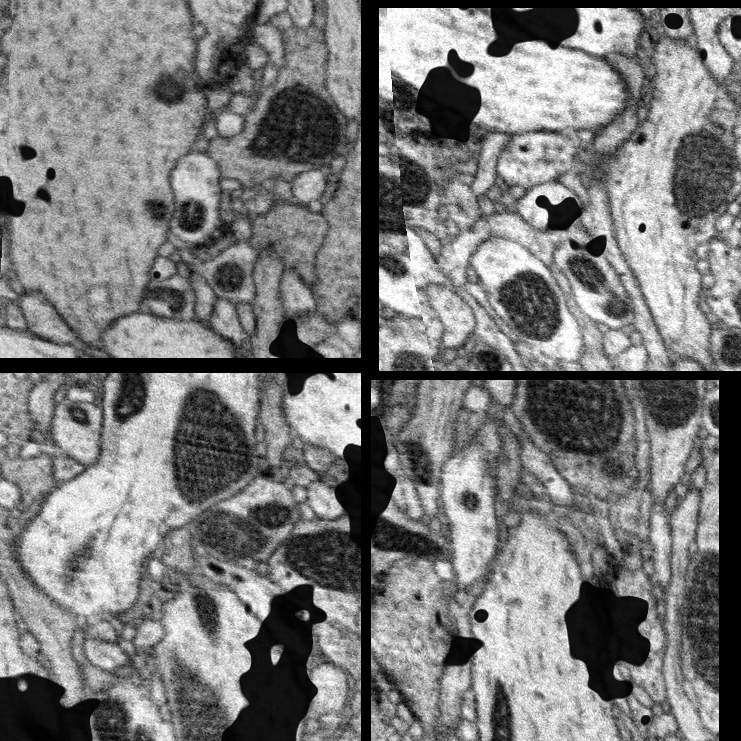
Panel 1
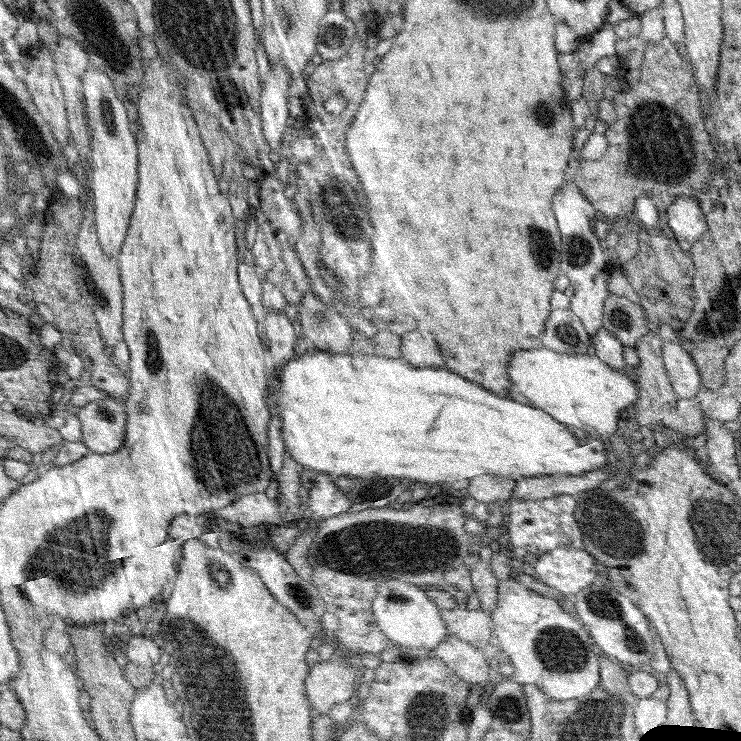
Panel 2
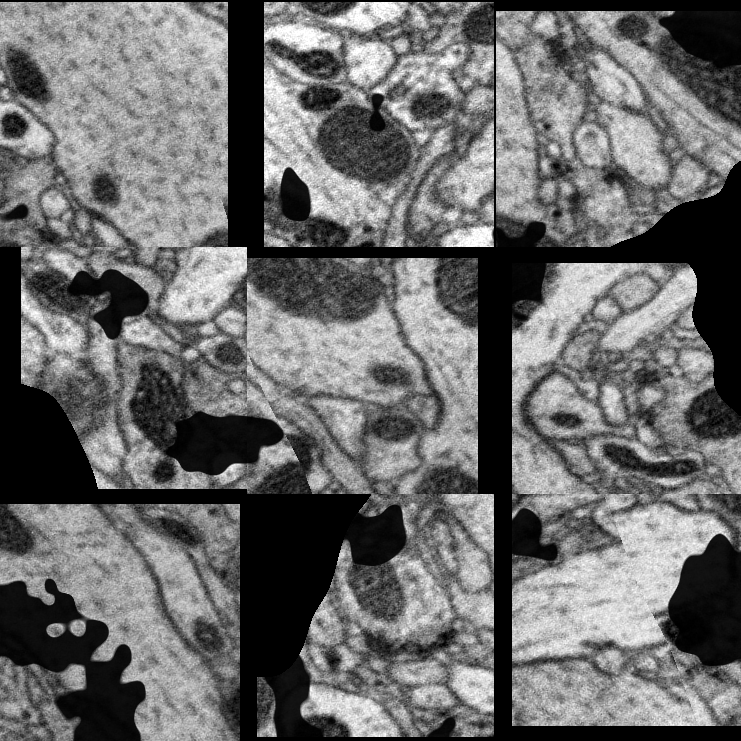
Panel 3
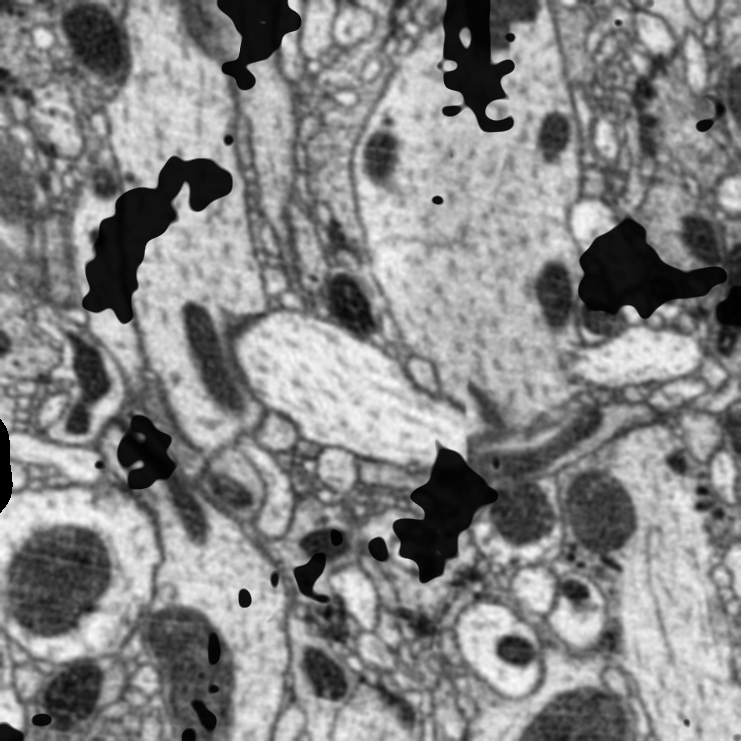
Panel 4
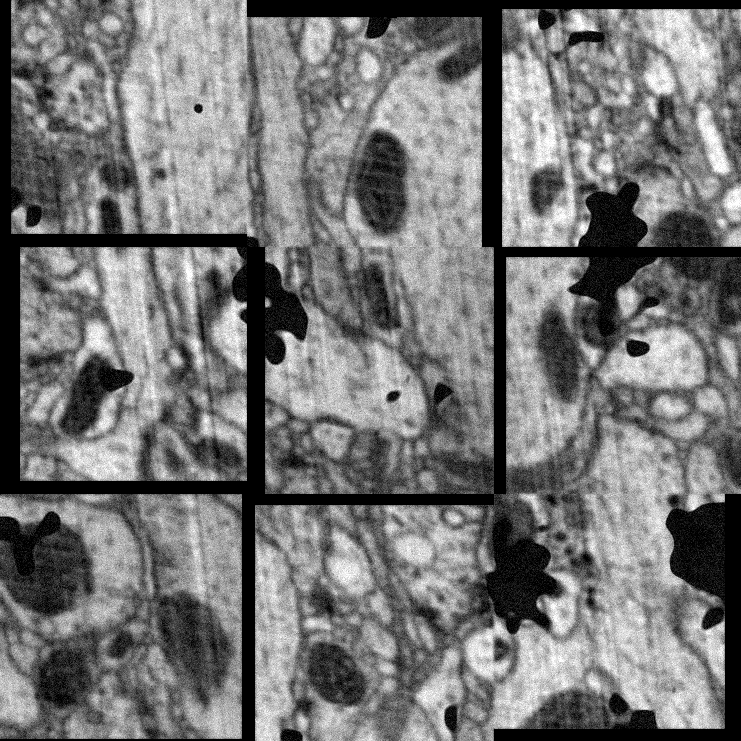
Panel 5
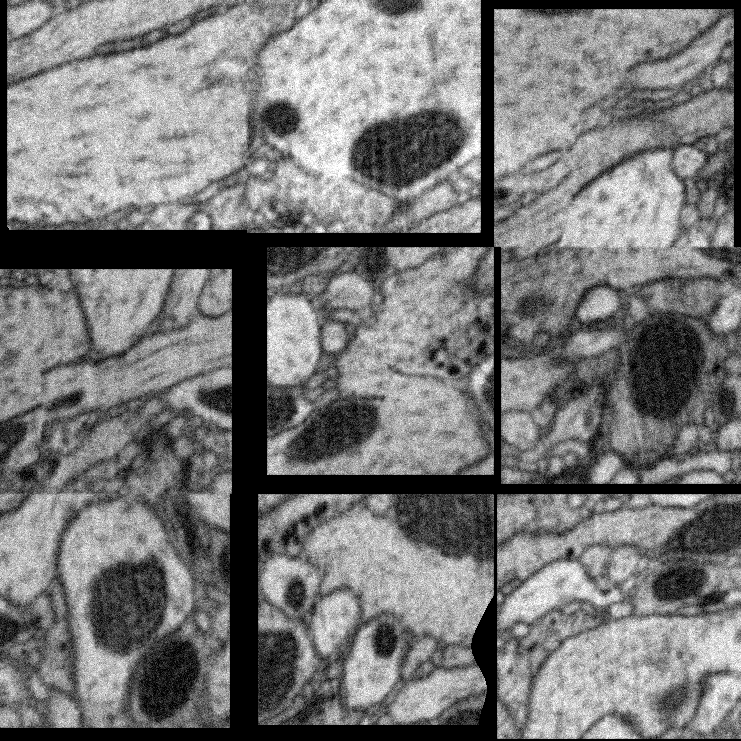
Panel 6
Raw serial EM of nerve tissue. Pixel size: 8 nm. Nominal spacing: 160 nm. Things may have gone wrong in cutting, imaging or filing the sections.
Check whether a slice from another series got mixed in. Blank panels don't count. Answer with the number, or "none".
none

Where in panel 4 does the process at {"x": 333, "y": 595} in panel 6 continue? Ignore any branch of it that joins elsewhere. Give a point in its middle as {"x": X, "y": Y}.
{"x": 536, "y": 587}

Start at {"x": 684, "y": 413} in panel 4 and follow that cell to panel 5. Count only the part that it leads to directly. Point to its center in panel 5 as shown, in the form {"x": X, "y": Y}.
{"x": 705, "y": 478}

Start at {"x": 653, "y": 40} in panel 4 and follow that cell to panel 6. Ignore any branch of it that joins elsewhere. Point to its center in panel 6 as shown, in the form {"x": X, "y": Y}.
{"x": 518, "y": 428}

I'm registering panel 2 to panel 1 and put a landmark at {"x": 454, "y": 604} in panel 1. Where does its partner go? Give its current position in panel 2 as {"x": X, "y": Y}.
{"x": 108, "y": 249}

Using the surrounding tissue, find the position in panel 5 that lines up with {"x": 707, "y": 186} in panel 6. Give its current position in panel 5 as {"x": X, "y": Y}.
{"x": 291, "y": 437}

